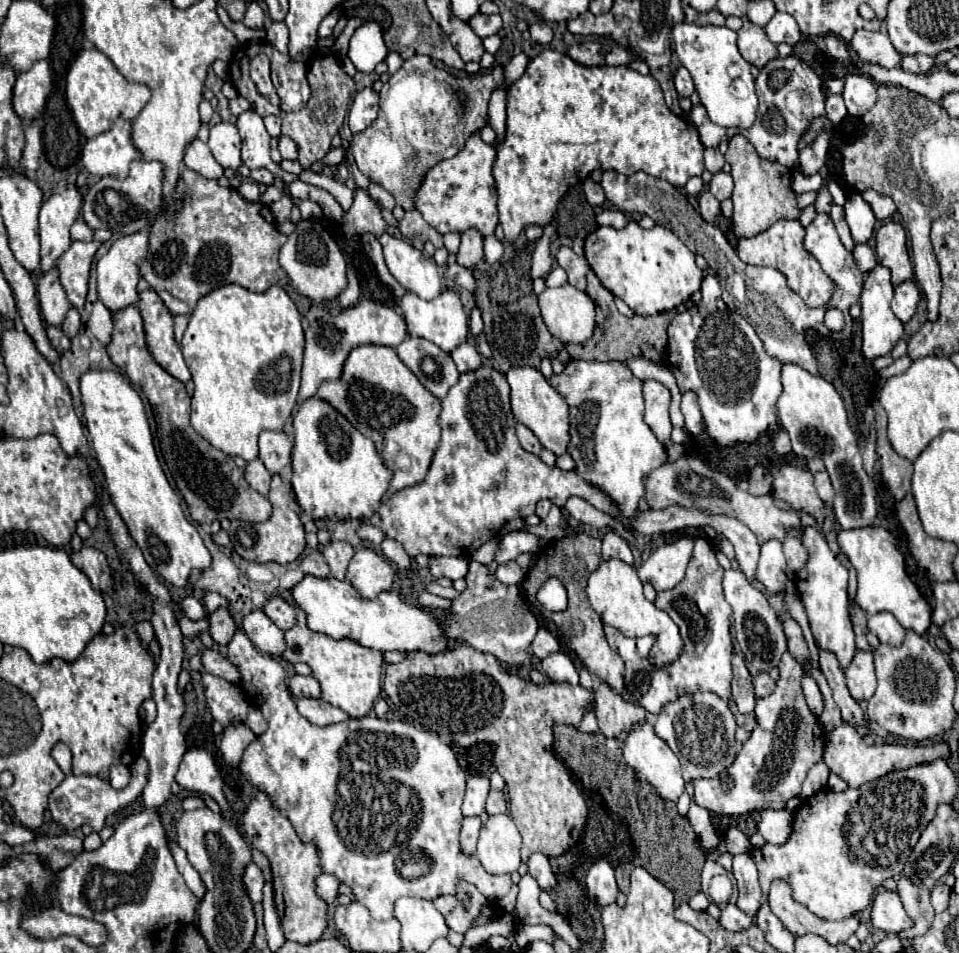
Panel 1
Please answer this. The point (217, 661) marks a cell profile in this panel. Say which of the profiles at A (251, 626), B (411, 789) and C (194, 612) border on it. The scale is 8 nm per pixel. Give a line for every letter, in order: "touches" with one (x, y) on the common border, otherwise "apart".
A: apart
B: touches (234, 665)
C: apart

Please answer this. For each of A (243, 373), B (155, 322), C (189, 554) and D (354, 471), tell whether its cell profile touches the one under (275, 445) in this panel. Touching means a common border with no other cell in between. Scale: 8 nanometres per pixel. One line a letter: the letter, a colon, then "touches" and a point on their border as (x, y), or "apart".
A: touches (258, 436)
B: apart
C: apart
D: touches (292, 449)

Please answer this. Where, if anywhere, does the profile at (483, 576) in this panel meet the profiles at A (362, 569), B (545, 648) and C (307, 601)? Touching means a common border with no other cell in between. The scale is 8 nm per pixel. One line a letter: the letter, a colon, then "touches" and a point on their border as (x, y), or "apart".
A: apart
B: touches (532, 641)
C: touches (447, 634)

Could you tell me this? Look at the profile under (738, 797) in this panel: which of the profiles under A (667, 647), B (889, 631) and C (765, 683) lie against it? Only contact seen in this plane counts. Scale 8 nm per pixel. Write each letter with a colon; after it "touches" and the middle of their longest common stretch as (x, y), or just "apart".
A: apart
B: apart
C: touches (769, 693)

